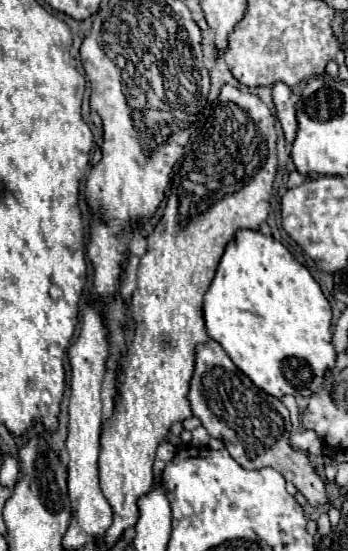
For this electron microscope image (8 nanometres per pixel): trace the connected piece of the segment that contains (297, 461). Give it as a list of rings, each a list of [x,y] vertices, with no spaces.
[[[216,341],[196,347],[196,367],[188,399],[194,417],[202,421],[210,437],[222,439],[228,453],[244,469],[272,467],[282,473],[286,481],[294,483],[310,505],[318,509],[326,507],[328,495],[324,477],[316,471],[312,457],[306,451],[294,449],[290,443],[292,421],[288,409],[280,399],[264,393],[242,371],[238,371],[238,367]]]

